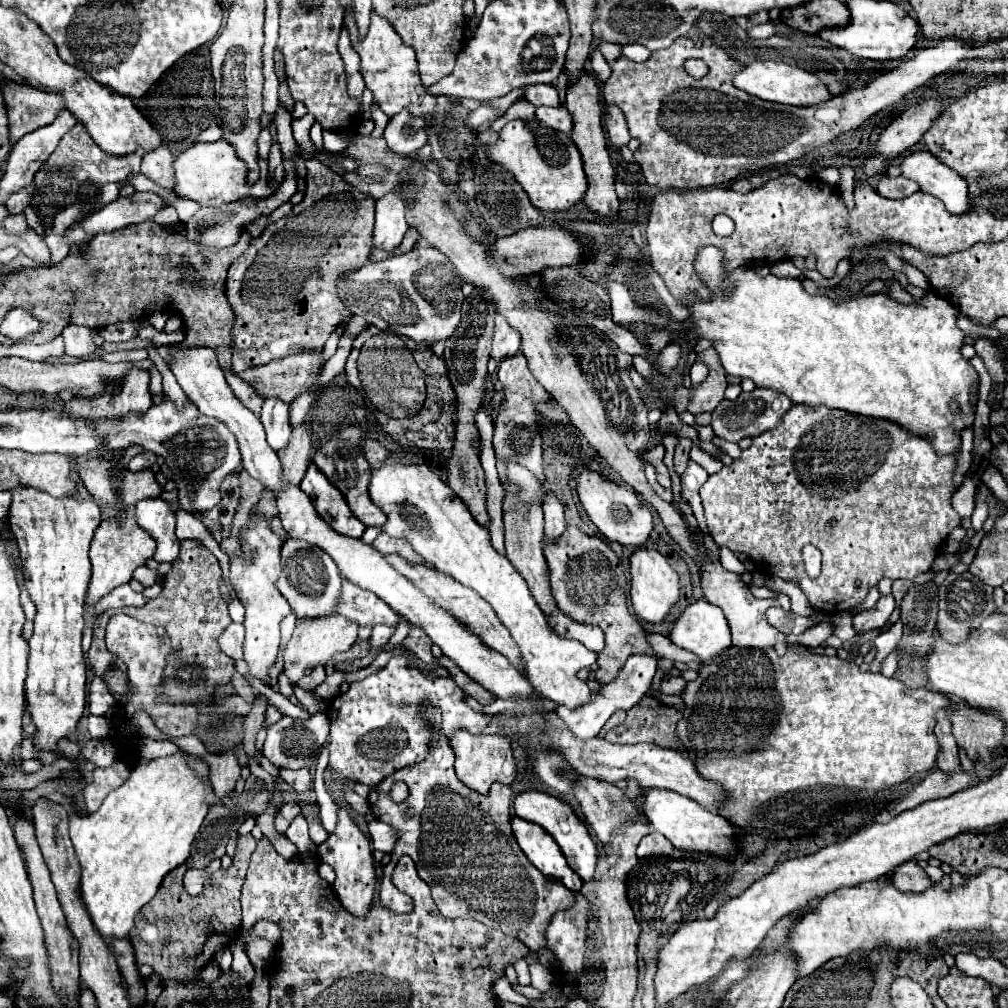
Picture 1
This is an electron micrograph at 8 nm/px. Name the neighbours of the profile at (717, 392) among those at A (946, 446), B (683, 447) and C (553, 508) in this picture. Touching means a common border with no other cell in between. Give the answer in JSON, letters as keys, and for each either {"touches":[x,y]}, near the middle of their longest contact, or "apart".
{"A":{"touches":[718,360]},"B":"apart","C":"apart"}

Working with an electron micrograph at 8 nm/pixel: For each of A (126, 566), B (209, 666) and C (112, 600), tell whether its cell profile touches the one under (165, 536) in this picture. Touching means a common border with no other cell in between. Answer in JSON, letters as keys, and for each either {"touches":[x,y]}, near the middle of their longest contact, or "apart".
{"A":{"touches":[146,532]},"B":{"touches":[178,552]},"C":"apart"}

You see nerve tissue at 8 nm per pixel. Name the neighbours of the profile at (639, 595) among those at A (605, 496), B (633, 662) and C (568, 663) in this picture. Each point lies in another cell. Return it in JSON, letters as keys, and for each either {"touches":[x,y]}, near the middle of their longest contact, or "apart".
{"A":{"touches":[639,547]},"B":"apart","C":"apart"}

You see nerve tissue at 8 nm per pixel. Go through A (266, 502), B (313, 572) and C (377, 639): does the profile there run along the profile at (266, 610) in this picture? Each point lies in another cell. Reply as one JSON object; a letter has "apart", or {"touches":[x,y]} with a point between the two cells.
{"A":{"touches":[261,513]},"B":{"touches":[278,577]},"C":"apart"}

